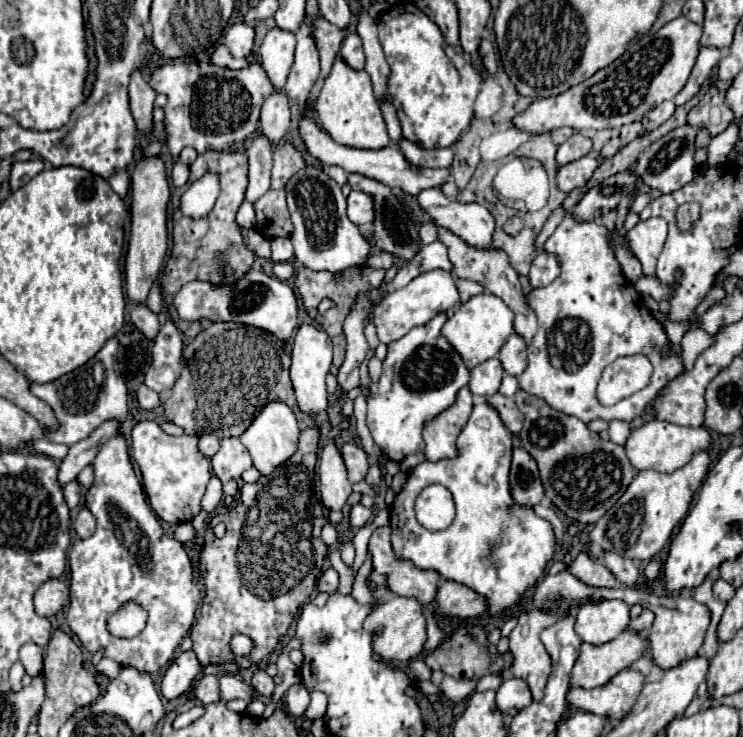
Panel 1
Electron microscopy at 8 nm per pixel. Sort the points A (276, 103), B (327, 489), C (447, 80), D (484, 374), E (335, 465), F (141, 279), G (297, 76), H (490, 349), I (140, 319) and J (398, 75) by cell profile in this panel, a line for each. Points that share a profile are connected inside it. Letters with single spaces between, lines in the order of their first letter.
A
B E
C J
D
F
G
H
I

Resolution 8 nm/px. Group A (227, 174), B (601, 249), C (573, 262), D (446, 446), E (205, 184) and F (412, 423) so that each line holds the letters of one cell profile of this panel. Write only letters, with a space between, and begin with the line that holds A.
A
B C
D
E
F

